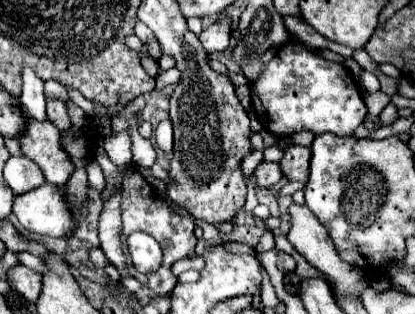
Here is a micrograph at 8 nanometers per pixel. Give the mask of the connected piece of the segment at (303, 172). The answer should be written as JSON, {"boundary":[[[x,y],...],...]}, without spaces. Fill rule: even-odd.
{"boundary":[[[290,144],[284,152],[284,158],[280,160],[280,168],[288,180],[296,180],[304,184],[310,172],[310,148]]]}

